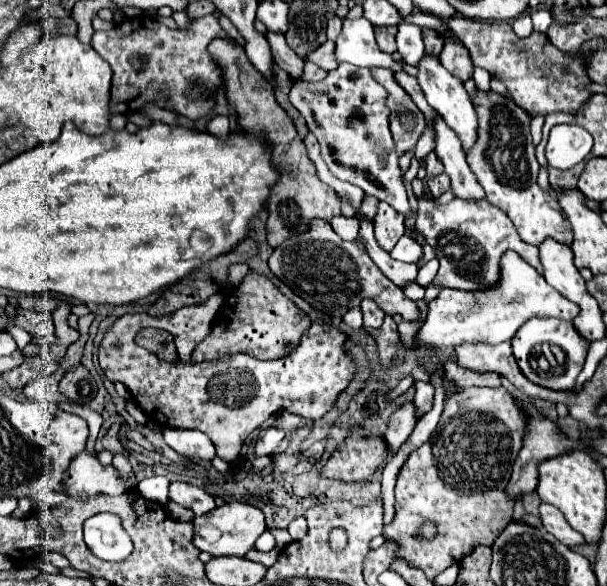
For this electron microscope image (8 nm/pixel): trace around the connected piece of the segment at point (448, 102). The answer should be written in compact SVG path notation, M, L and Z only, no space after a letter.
M423 54L423 58L419 60L417 80L419 80L419 86L421 86L429 106L457 132L457 136L463 142L463 148L465 150L471 148L477 138L477 114L475 114L475 108L471 104L471 98L469 98L463 82L455 80L455 76L451 76L451 72L447 72L443 68L443 64L439 64L439 58L429 56L429 54Z

